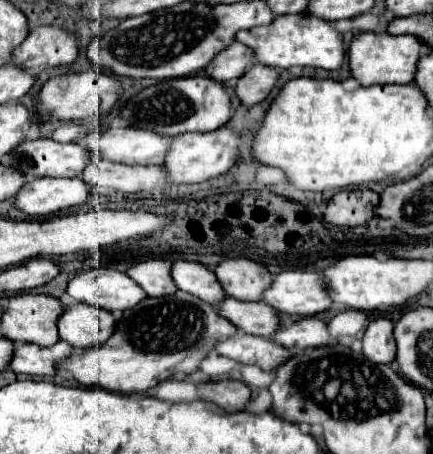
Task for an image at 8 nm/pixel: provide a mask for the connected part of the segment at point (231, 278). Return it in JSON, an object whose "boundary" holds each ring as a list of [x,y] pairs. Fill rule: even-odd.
{"boundary":[[[225,258],[225,260],[221,260],[219,266],[215,268],[215,276],[217,276],[219,284],[223,286],[225,294],[231,298],[237,298],[237,300],[261,300],[261,294],[271,284],[271,274],[267,272],[267,268],[263,264],[249,260],[249,258]]]}

